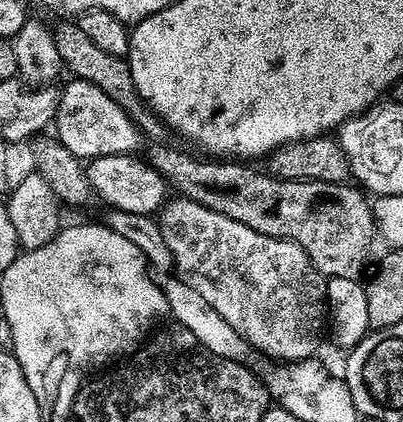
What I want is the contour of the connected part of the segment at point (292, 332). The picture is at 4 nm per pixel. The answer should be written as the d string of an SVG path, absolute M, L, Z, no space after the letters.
M180 195L174 199L164 204L157 220L175 260L176 277L197 291L234 331L242 333L250 345L267 357L283 363L314 358L319 353L328 320L327 282L315 269L309 255L293 241L263 235L245 223L226 218Z

